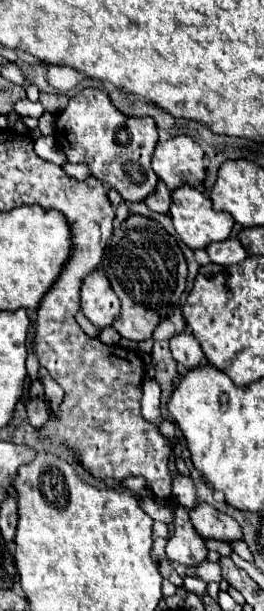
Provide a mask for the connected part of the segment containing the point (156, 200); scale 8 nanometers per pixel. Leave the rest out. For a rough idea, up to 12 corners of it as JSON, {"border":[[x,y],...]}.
{"border":[[158,181],[144,203],[156,213],[168,213],[172,191]]}

